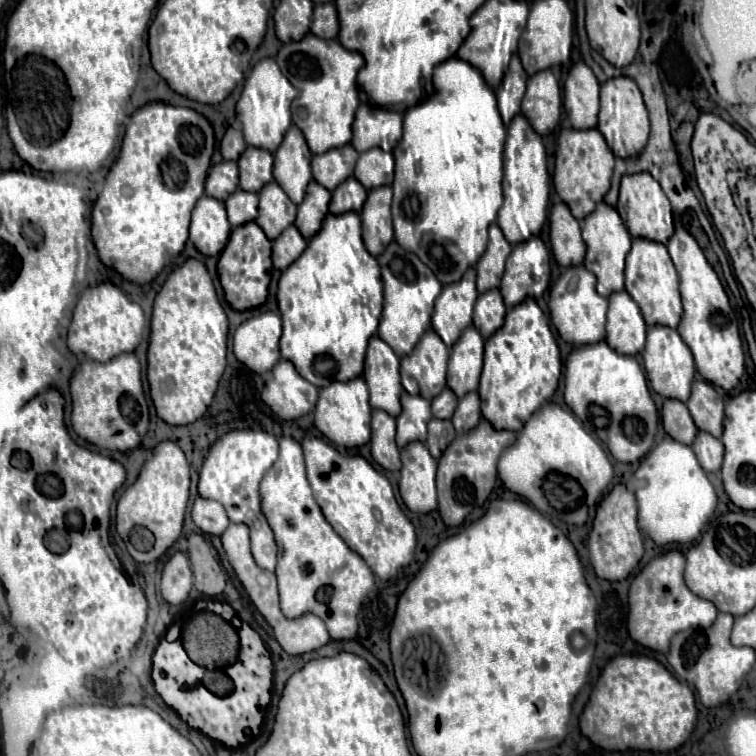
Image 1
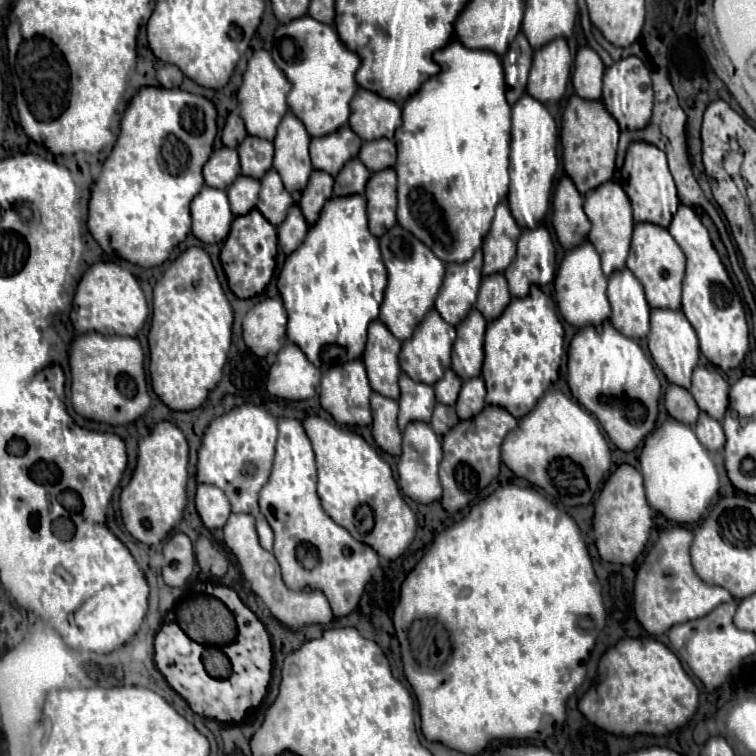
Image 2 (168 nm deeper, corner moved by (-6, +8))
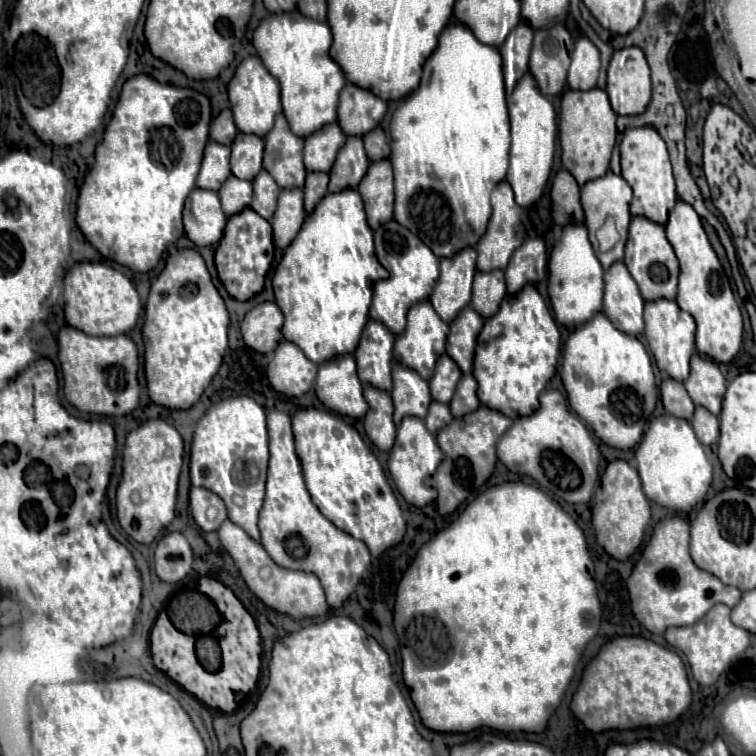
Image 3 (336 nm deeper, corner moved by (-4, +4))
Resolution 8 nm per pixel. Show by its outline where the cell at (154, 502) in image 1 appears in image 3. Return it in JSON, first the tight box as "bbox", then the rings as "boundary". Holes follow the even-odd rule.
{"bbox":[117,419,183,543],"boundary":[[[149,419],[127,435],[123,449],[123,479],[117,487],[117,519],[123,531],[137,543],[153,543],[173,521],[181,465],[183,439],[171,423]]]}

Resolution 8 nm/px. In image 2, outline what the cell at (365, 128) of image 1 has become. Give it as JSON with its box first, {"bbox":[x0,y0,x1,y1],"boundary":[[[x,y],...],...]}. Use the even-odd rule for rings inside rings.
{"bbox":[349,87,401,141],"boundary":[[[359,87],[359,89],[357,89],[357,93],[355,93],[355,97],[351,99],[349,125],[351,125],[351,129],[353,129],[357,135],[361,135],[361,139],[363,139],[363,141],[381,139],[381,137],[393,139],[395,129],[401,125],[401,109],[399,109],[393,101],[383,99],[383,97],[379,97],[377,93],[367,91],[367,89]]]}

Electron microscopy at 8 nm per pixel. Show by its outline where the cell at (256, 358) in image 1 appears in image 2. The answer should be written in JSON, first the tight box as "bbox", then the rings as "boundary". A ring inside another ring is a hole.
{"bbox":[243,299,287,357],"boundary":[[[263,299],[243,317],[243,339],[255,355],[265,357],[285,345],[285,325],[287,313],[283,301]]]}

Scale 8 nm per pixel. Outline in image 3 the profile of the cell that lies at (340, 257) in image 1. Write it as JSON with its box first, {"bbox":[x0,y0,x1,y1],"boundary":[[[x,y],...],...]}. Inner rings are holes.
{"bbox":[273,191,387,365],"boundary":[[[357,191],[327,193],[319,201],[319,207],[315,207],[315,211],[305,219],[299,235],[293,239],[291,247],[287,247],[287,251],[283,253],[283,259],[273,275],[275,299],[285,315],[283,337],[295,343],[307,355],[307,359],[311,359],[317,365],[355,353],[361,331],[369,319],[373,285],[377,279],[385,275],[387,271],[375,257],[373,233],[367,227],[361,195]]]}

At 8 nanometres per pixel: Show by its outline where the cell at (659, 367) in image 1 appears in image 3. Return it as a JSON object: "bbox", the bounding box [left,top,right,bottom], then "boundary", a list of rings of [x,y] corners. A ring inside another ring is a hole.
{"bbox":[645,299,695,381],"boundary":[[[659,299],[645,303],[645,339],[661,371],[667,371],[675,381],[689,377],[689,359],[695,353],[695,321],[689,313],[681,311],[675,301]]]}

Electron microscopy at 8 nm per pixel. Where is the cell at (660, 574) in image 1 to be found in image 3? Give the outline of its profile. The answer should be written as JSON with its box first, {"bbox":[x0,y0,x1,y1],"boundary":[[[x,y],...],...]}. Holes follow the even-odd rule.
{"bbox":[627,517,741,633],"boundary":[[[667,517],[663,519],[657,529],[653,531],[647,547],[641,553],[641,559],[635,563],[633,573],[627,581],[627,591],[631,599],[631,609],[635,619],[651,633],[663,633],[667,627],[683,627],[683,625],[693,625],[699,621],[713,605],[723,603],[727,607],[735,607],[741,599],[741,591],[737,587],[723,585],[715,575],[701,571],[689,555],[689,523],[679,519],[679,517]]]}

